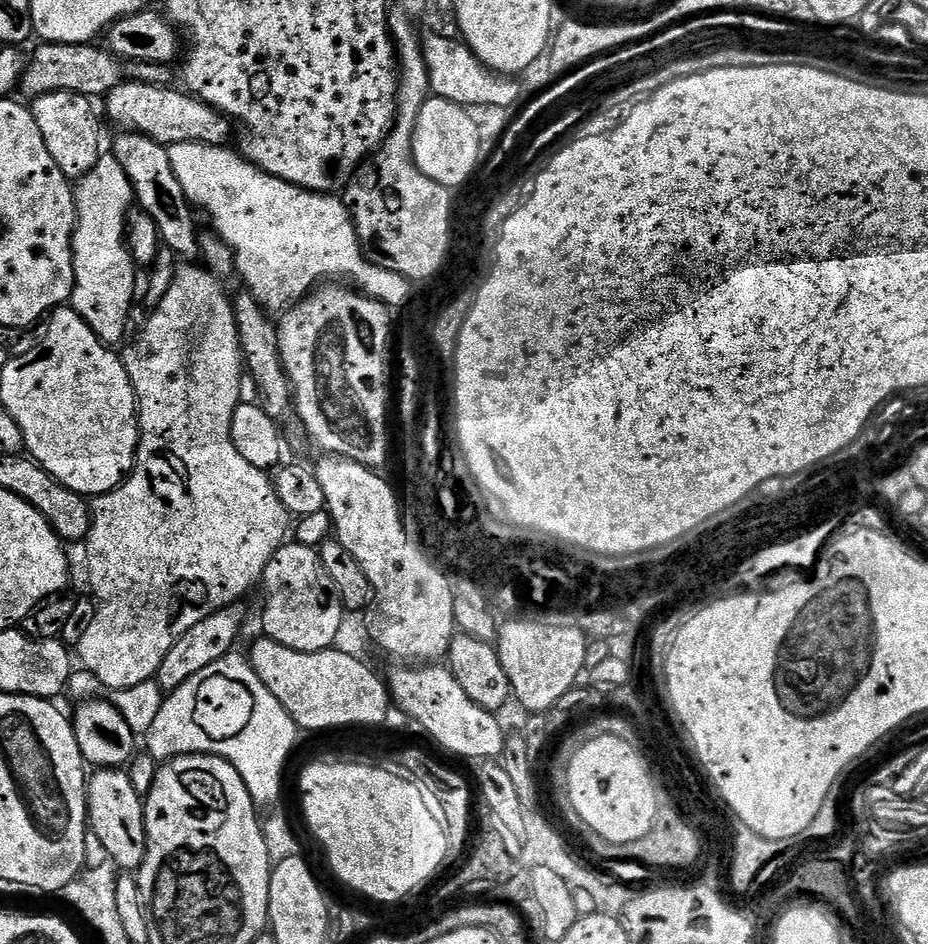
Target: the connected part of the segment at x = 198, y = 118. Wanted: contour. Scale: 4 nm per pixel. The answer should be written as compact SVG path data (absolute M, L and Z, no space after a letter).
M125 80L108 92L106 97L108 116L125 133L137 132L138 135L165 146L182 142L198 142L219 148L225 147L229 143L228 139L231 136L233 139L234 136L233 121L217 108L212 108L199 96L177 88Z

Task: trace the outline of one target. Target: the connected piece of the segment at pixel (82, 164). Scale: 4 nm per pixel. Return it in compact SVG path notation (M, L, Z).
M47 92L35 97L30 107L32 116L38 122L38 130L42 130L42 138L46 142L46 150L50 150L50 158L58 162L58 170L66 174L69 180L78 182L100 161L100 120L96 117L96 108L89 97L73 92Z

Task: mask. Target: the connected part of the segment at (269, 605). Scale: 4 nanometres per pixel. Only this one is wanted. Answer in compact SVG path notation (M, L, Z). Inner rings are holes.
M299 542L285 543L264 568L263 584L265 600L262 632L265 637L300 652L326 651L335 645L338 626L342 626L346 609L330 574L326 574L326 568L322 566L316 548L307 548Z

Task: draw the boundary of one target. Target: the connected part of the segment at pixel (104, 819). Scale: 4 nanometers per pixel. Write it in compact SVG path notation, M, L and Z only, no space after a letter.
M119 767L93 771L87 777L86 791L88 793L88 827L95 843L97 840L104 847L105 854L109 856L105 857L117 869L135 873L142 866L148 851L144 825L144 801L138 794L138 790L130 786L127 771Z

